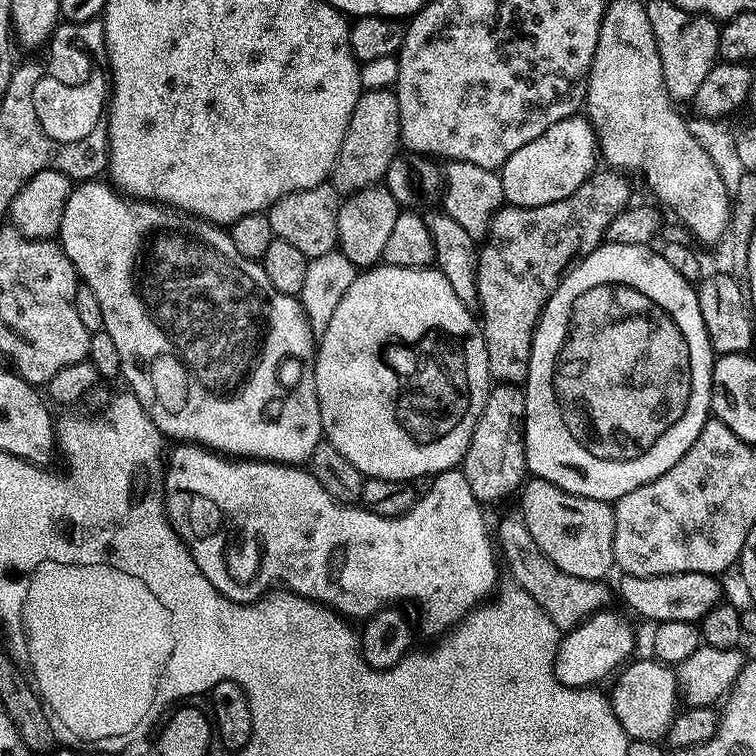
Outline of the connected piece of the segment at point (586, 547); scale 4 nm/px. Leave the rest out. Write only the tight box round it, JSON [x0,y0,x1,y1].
[519,479,616,581]

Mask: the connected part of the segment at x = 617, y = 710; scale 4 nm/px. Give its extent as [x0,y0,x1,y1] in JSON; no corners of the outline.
[610,658,678,742]

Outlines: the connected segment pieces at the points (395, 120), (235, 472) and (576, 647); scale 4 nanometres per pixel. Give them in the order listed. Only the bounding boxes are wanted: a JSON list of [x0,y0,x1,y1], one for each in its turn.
[[330,90,402,194],[162,442,498,638],[556,611,636,688]]

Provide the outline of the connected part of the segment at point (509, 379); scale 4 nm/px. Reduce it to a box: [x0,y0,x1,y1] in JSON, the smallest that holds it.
[476,170,629,385]

